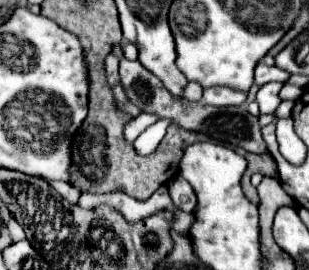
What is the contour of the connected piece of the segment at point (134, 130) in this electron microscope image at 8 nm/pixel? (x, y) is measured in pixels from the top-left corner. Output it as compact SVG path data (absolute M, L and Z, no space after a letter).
M139 114L139 116L135 116L133 120L129 120L129 122L125 124L125 140L127 140L129 144L133 144L135 138L137 138L147 126L151 126L153 122L157 122L157 118L153 118L153 114Z

